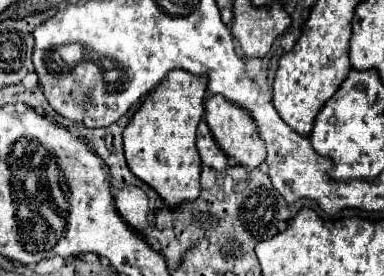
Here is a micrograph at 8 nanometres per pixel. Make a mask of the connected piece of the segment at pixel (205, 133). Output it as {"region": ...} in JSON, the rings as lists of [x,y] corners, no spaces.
{"region":[[[205,121],[199,123],[199,129],[197,129],[197,149],[199,149],[199,155],[201,155],[201,161],[217,171],[225,171],[229,167],[229,159],[227,155],[223,155],[219,151],[219,145],[215,143],[209,127]]]}

